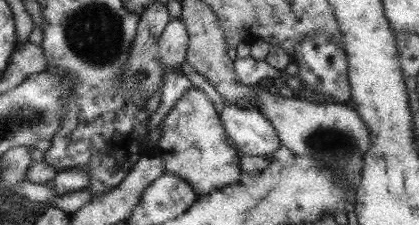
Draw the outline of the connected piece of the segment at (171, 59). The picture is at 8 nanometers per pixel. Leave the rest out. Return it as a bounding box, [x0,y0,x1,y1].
[158,18,188,67]

